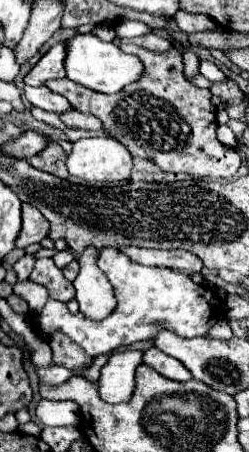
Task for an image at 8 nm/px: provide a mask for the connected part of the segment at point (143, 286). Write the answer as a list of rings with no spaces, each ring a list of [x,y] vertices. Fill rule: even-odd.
[[[113,247],[101,249],[97,264],[115,289],[117,307],[113,313],[101,321],[93,321],[87,319],[81,311],[71,313],[65,303],[49,299],[39,315],[31,315],[33,331],[41,339],[51,341],[53,335],[61,331],[75,345],[79,345],[87,357],[97,357],[123,345],[153,339],[161,329],[167,329],[179,337],[199,337],[205,335],[223,317],[223,303],[217,293],[211,287],[191,281],[191,277],[181,271],[169,267],[139,265]]]

